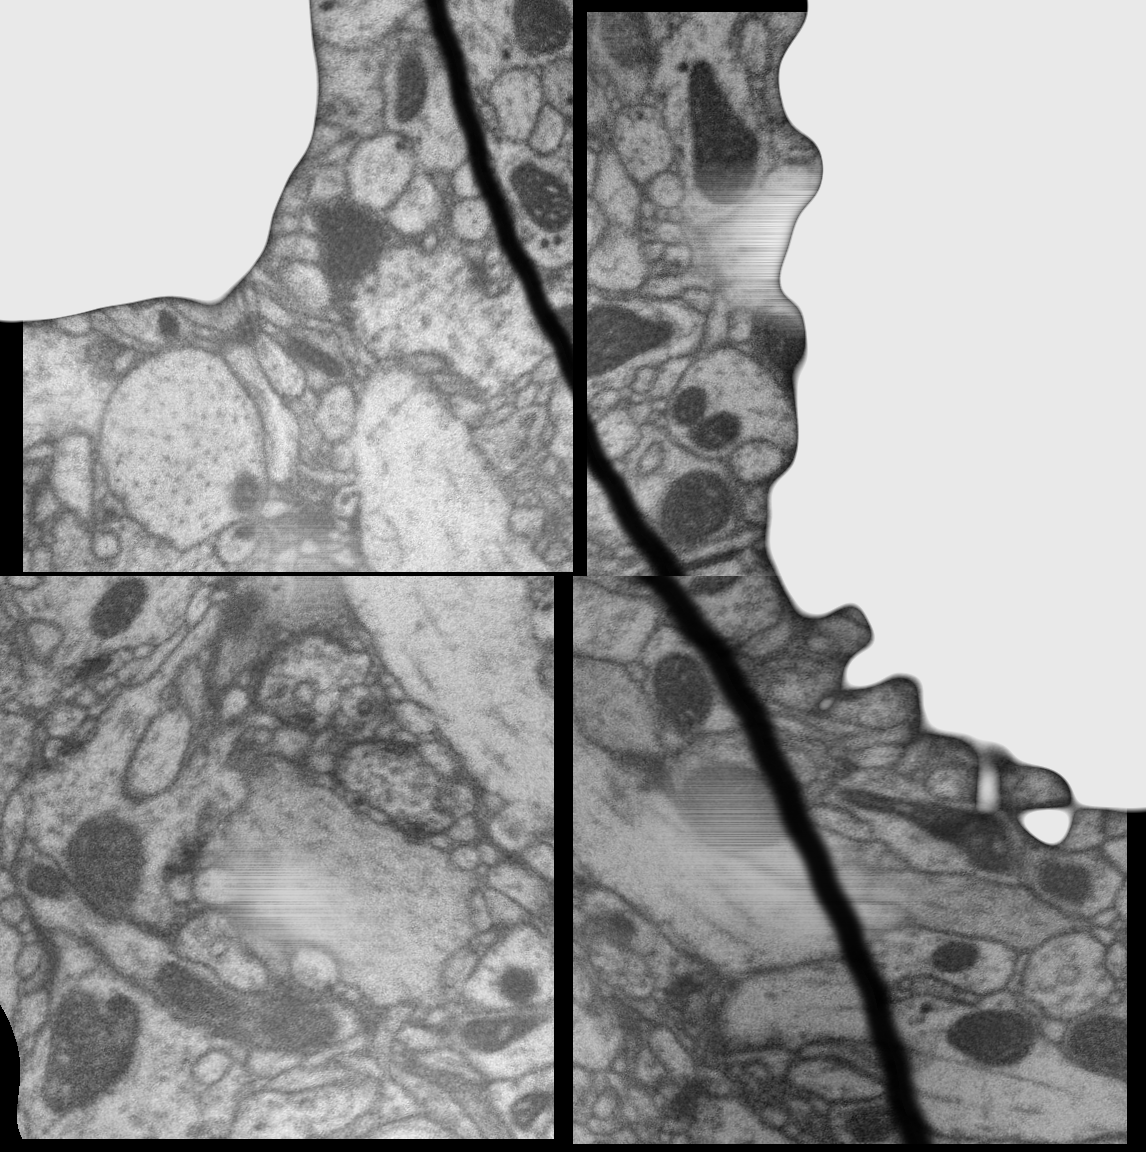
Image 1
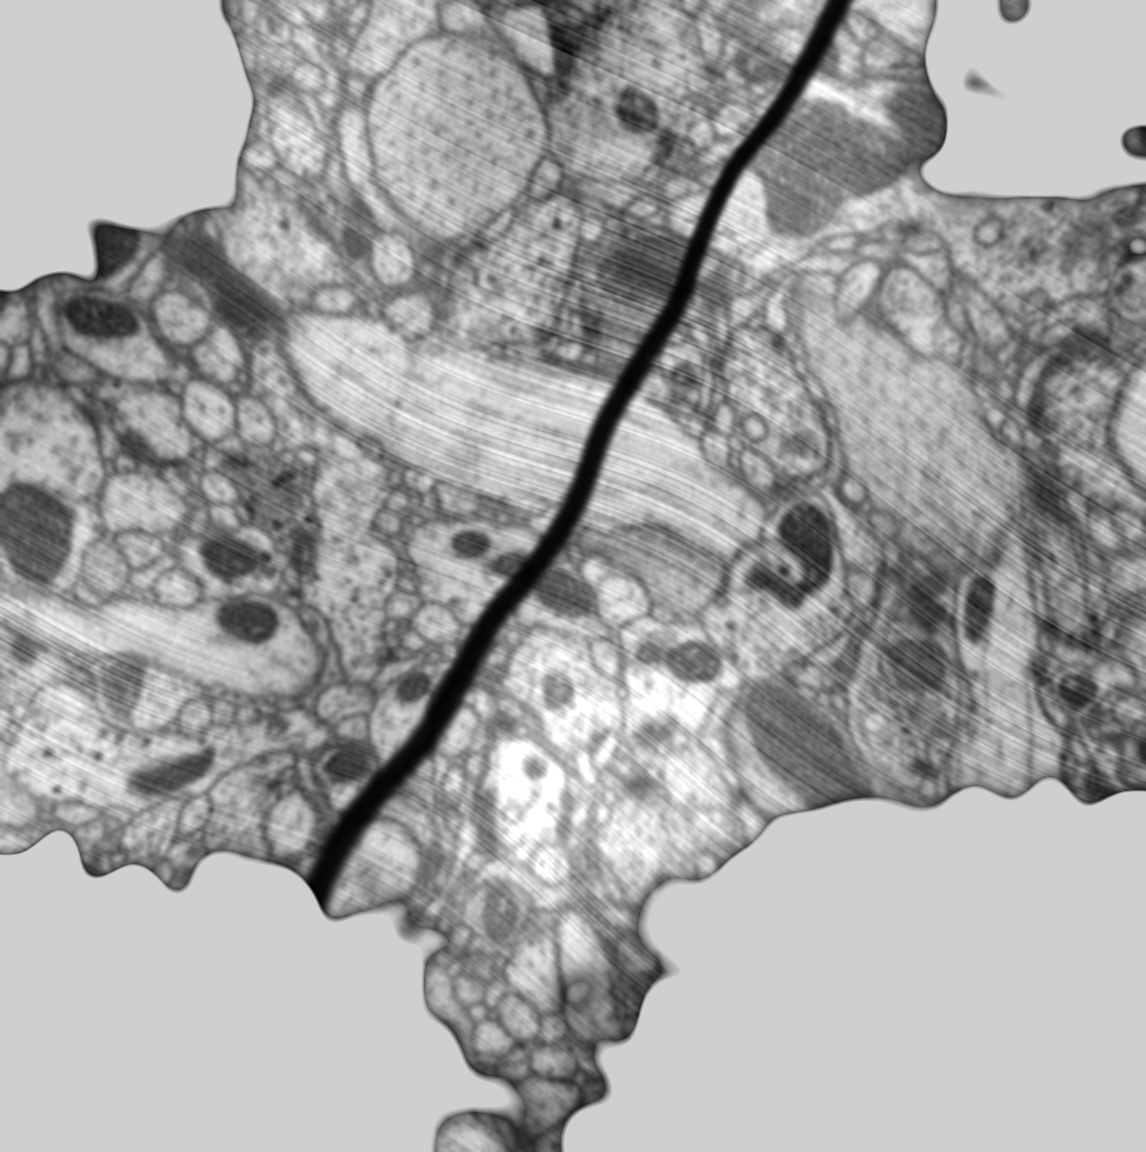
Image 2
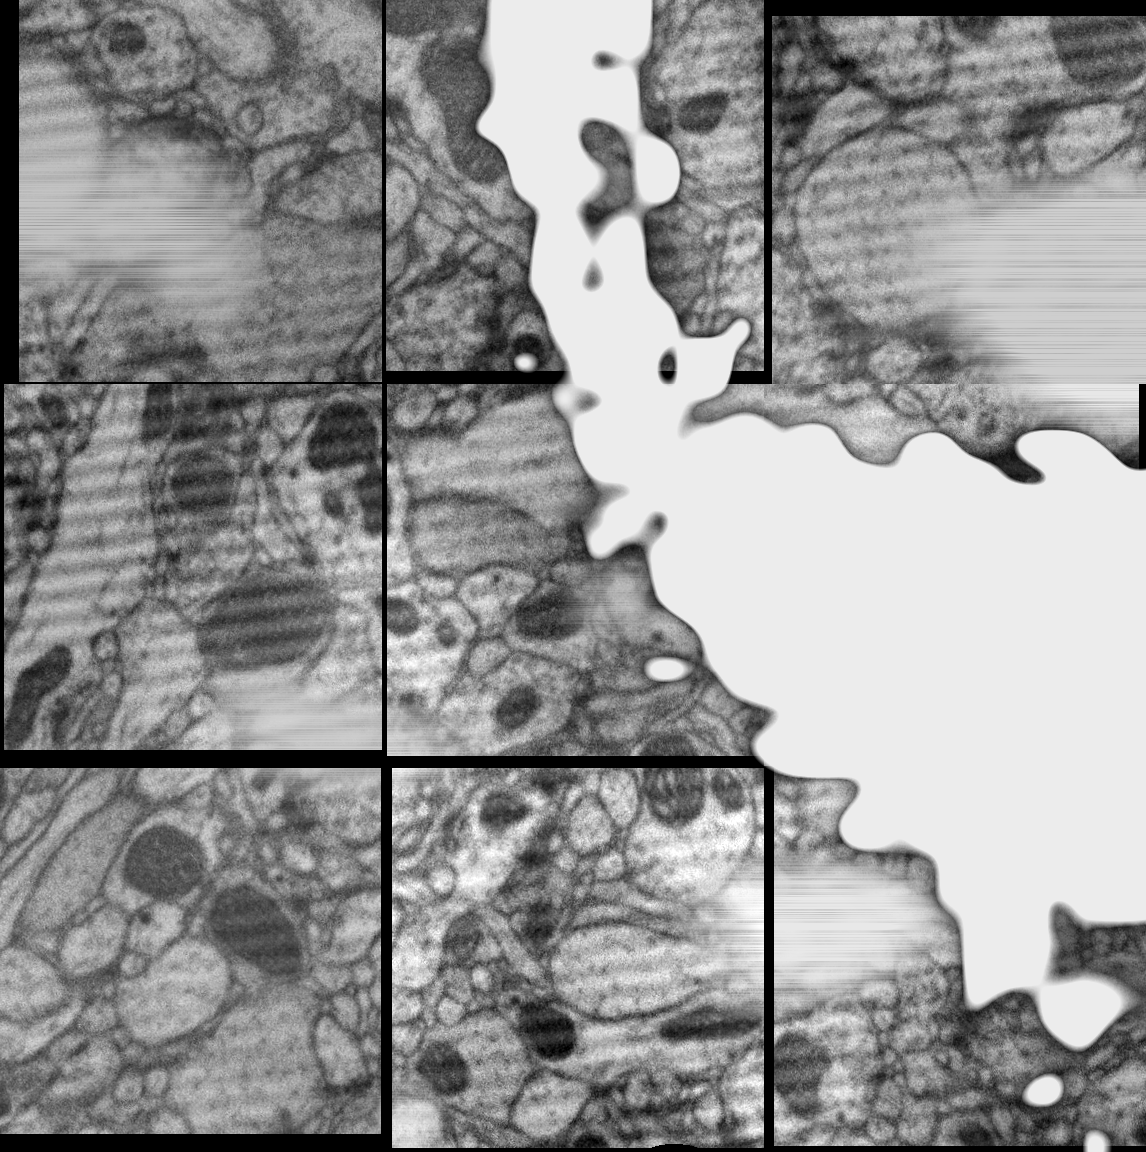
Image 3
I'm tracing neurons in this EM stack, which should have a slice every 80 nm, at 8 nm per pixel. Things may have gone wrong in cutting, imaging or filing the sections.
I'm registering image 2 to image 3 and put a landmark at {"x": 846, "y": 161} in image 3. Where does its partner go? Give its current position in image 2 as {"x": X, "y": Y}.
{"x": 513, "y": 81}

